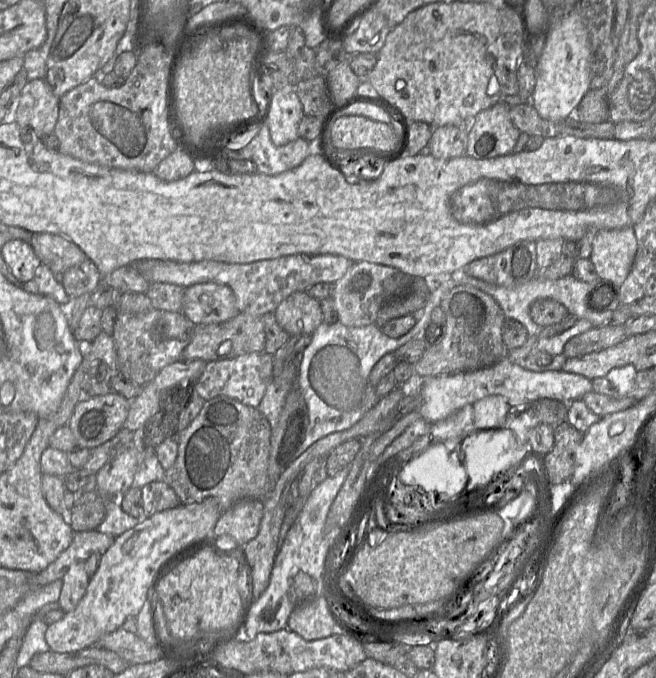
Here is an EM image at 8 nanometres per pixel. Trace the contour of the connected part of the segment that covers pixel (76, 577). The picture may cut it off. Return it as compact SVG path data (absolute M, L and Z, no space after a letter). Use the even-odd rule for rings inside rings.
M85 562L71 565L63 575L58 604L65 613L73 611L79 604L87 591L89 580Z

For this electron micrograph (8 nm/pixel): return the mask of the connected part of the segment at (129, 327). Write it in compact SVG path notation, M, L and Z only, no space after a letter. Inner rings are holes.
M153 309L142 314L128 314L117 310L112 337L115 342L119 371L143 388L153 381L166 366L182 359L194 325L182 312Z

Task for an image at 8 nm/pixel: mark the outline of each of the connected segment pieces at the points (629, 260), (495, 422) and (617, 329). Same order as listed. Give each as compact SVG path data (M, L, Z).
M632 226L596 231L589 259L598 276L620 287L626 280L637 251Z
M501 395L486 396L470 405L474 411L473 431L503 427L510 409Z
M623 325L593 326L568 340L563 355L565 358L581 357L614 346L626 338Z

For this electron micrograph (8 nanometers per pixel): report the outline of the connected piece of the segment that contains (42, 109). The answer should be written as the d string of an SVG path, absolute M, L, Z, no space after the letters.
M43 79L26 83L10 109L9 118L25 129L32 130L39 138L53 134L59 116L60 98L56 97Z

